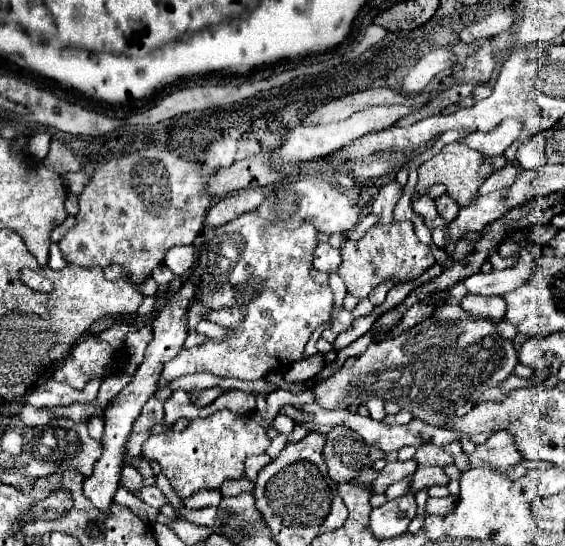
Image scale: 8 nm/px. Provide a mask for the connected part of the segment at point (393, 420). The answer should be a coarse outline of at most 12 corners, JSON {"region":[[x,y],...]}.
{"region":[[402,410],[394,416],[387,415],[383,420],[390,426],[408,424],[412,414]]}

